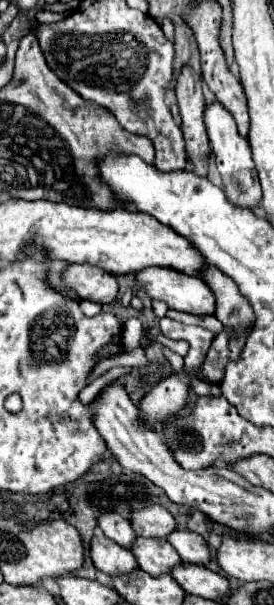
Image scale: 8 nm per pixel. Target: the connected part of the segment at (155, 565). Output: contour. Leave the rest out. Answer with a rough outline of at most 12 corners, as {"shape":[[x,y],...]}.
{"shape":[[135,538],[131,554],[151,576],[181,564],[163,538]]}

